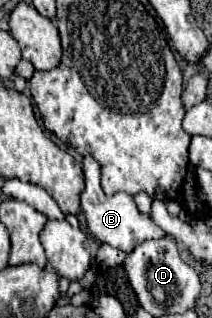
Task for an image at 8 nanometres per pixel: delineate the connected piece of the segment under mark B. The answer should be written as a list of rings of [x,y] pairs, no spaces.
[[[84,157],[84,177],[86,177],[86,189],[82,193],[82,211],[86,213],[90,233],[100,243],[106,243],[124,253],[130,253],[138,243],[142,243],[146,239],[166,237],[166,233],[152,221],[150,215],[138,211],[138,207],[130,195],[126,195],[126,193],[114,193],[112,197],[104,195],[104,191],[100,187],[100,165],[92,157]]]

